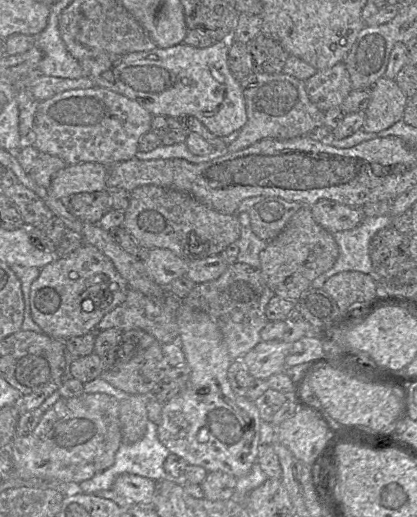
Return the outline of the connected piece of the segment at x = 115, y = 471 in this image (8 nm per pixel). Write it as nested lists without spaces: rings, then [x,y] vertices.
[[[149,420],[142,440],[131,445],[122,443],[114,464],[92,479],[80,483],[79,486],[85,494],[111,490],[115,480],[122,474],[162,481],[168,478],[163,465],[169,454],[170,451],[158,438],[157,424]]]

